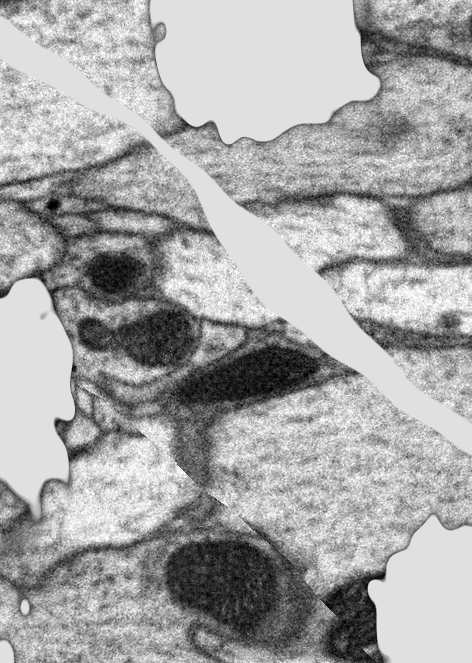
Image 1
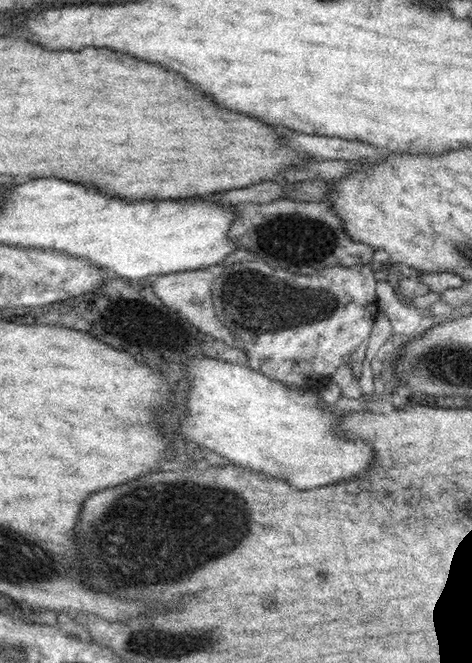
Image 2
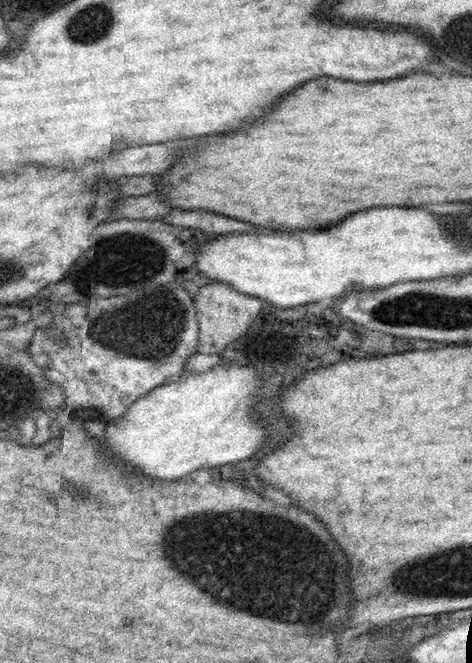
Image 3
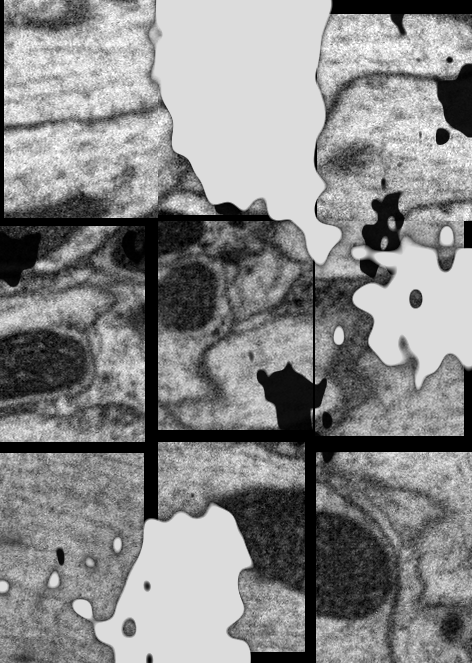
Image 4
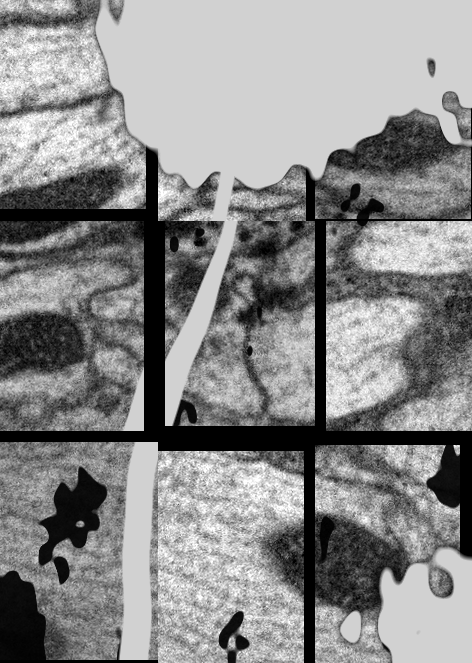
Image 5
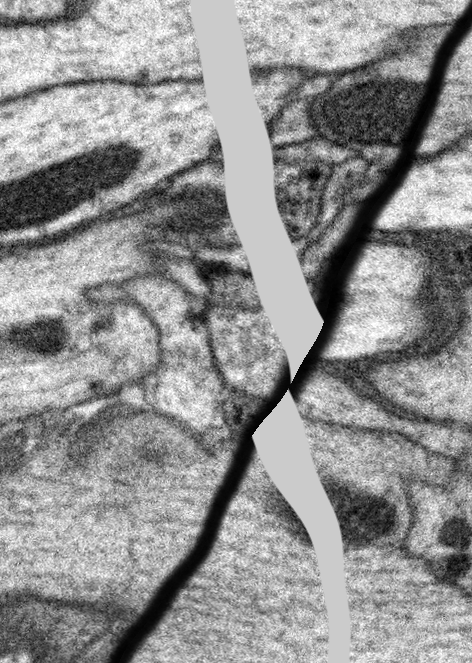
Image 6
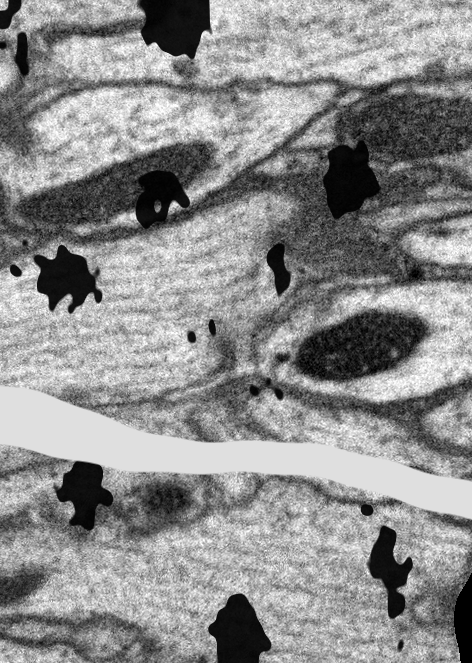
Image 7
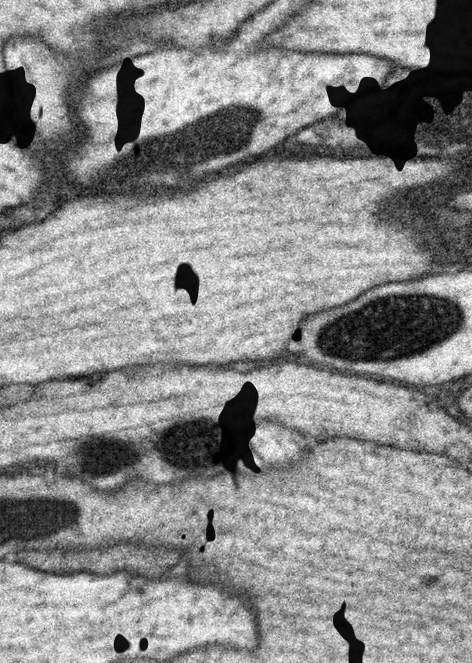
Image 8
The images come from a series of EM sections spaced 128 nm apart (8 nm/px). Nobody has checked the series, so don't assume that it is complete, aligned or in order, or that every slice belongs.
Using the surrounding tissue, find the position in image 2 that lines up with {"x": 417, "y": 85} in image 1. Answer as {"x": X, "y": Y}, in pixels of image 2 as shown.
{"x": 26, "y": 64}

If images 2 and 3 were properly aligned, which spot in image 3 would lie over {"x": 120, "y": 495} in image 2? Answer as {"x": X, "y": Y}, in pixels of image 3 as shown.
{"x": 278, "y": 521}

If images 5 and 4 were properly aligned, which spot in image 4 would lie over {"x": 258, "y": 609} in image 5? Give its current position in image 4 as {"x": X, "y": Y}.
{"x": 245, "y": 587}

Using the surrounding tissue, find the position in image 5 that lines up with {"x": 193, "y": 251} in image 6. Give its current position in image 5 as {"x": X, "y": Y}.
{"x": 242, "y": 259}

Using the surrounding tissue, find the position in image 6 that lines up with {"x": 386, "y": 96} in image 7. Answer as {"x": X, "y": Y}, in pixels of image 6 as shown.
{"x": 378, "y": 80}

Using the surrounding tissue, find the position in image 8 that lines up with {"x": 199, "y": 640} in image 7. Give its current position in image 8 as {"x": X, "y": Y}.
{"x": 224, "y": 574}

